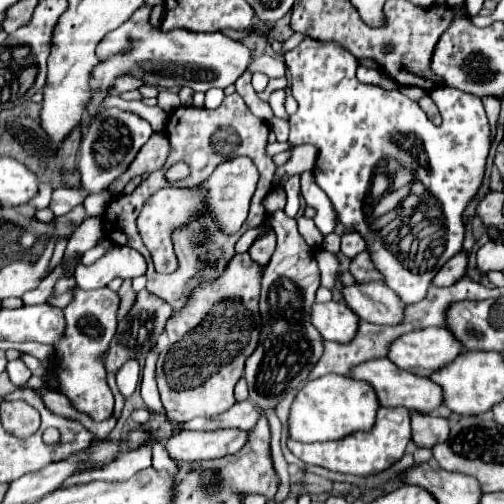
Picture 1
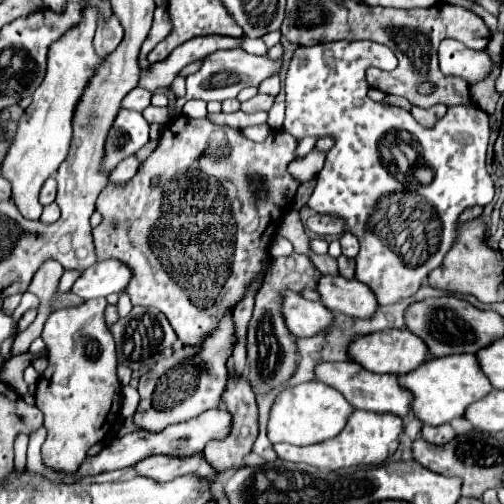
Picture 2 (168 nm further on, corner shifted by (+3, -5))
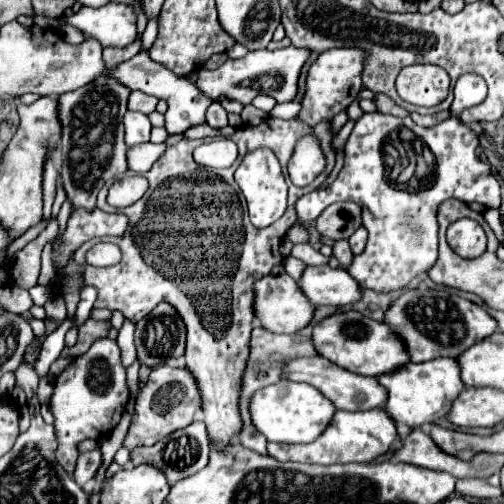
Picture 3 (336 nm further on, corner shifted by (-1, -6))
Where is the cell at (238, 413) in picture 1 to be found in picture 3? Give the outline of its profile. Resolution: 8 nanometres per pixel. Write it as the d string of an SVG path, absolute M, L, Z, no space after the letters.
M193 422L187 428L175 430L169 436L165 436L161 442L149 446L149 448L135 448L131 452L131 462L133 464L151 464L159 468L165 476L169 486L173 486L177 480L183 480L187 476L193 476L201 468L207 466L207 456L209 456L209 444L207 444L207 430L203 422Z

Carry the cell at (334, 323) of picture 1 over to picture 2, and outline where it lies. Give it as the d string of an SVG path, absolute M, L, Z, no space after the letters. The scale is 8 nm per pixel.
M283 291L283 317L295 337L311 337L333 323L333 313L319 301L307 301L293 291Z

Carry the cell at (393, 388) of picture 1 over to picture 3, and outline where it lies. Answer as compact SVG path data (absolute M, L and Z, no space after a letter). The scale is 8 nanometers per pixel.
M305 356L305 358L293 358L283 366L283 378L291 382L305 382L313 388L317 388L325 398L329 398L335 408L339 410L373 410L373 408L385 408L387 392L379 386L375 378L357 376L349 370L337 368L333 362L329 362L323 356Z

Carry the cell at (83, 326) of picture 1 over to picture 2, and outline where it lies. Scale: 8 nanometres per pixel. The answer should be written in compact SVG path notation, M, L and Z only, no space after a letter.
M89 299L83 305L59 309L47 319L41 335L49 359L35 393L37 407L43 411L47 427L41 455L45 465L67 473L77 471L87 451L111 431L109 415L115 397L119 397L121 403L115 343L105 325L105 307L105 299Z

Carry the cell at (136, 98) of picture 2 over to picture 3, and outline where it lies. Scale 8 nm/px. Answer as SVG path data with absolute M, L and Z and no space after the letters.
M131 92L131 96L129 96L129 110L151 114L155 110L155 106L157 106L155 96L147 96L143 92Z

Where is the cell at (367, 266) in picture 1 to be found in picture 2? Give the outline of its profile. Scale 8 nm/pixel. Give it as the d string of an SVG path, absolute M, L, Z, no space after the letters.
M341 255L341 257L337 259L337 263L339 263L339 273L341 273L345 279L353 279L353 277L355 277L355 261L353 261L353 259Z

